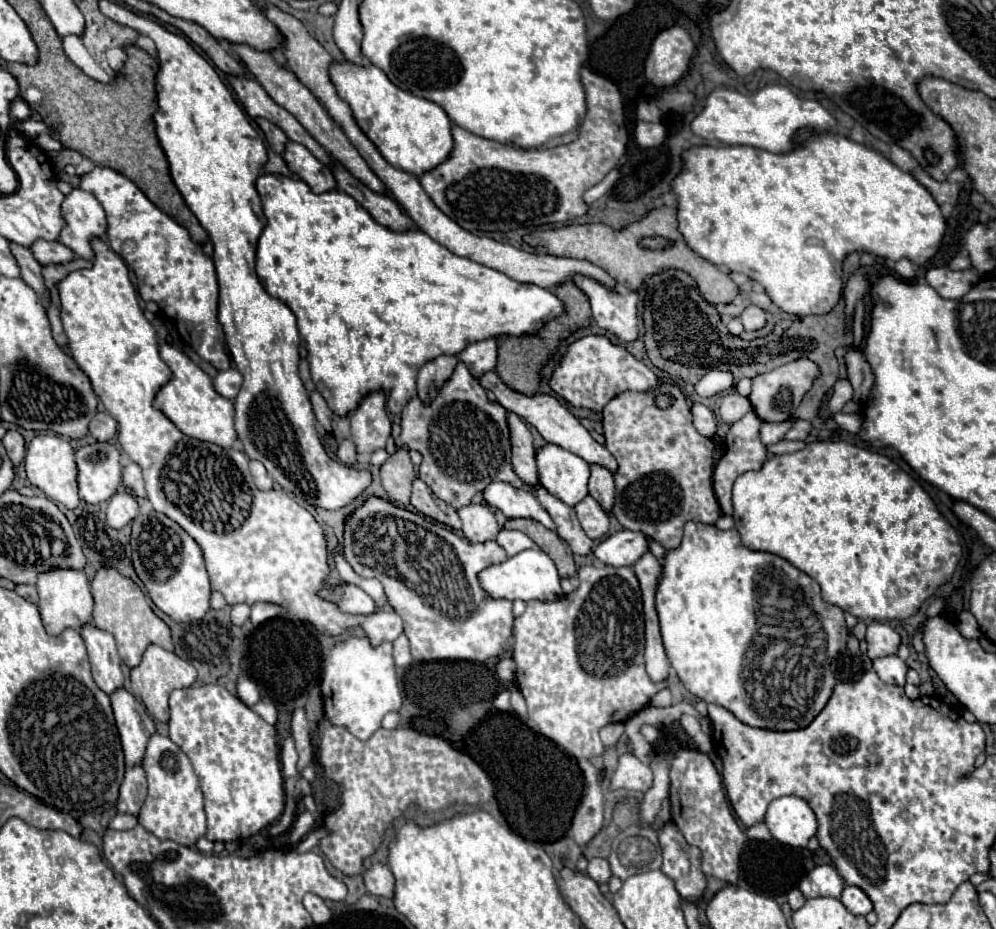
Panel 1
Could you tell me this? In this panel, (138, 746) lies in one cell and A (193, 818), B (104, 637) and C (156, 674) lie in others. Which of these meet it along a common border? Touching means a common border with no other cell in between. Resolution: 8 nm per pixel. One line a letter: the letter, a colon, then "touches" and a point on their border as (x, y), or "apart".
A: touches (146, 745)
B: touches (116, 689)
C: touches (143, 705)

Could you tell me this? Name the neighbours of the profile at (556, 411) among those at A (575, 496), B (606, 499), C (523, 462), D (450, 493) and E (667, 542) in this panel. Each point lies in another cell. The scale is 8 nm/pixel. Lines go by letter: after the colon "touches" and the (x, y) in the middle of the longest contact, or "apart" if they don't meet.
A: touches (569, 451)
B: touches (603, 467)
C: touches (519, 417)
D: touches (502, 405)
E: touches (613, 457)

